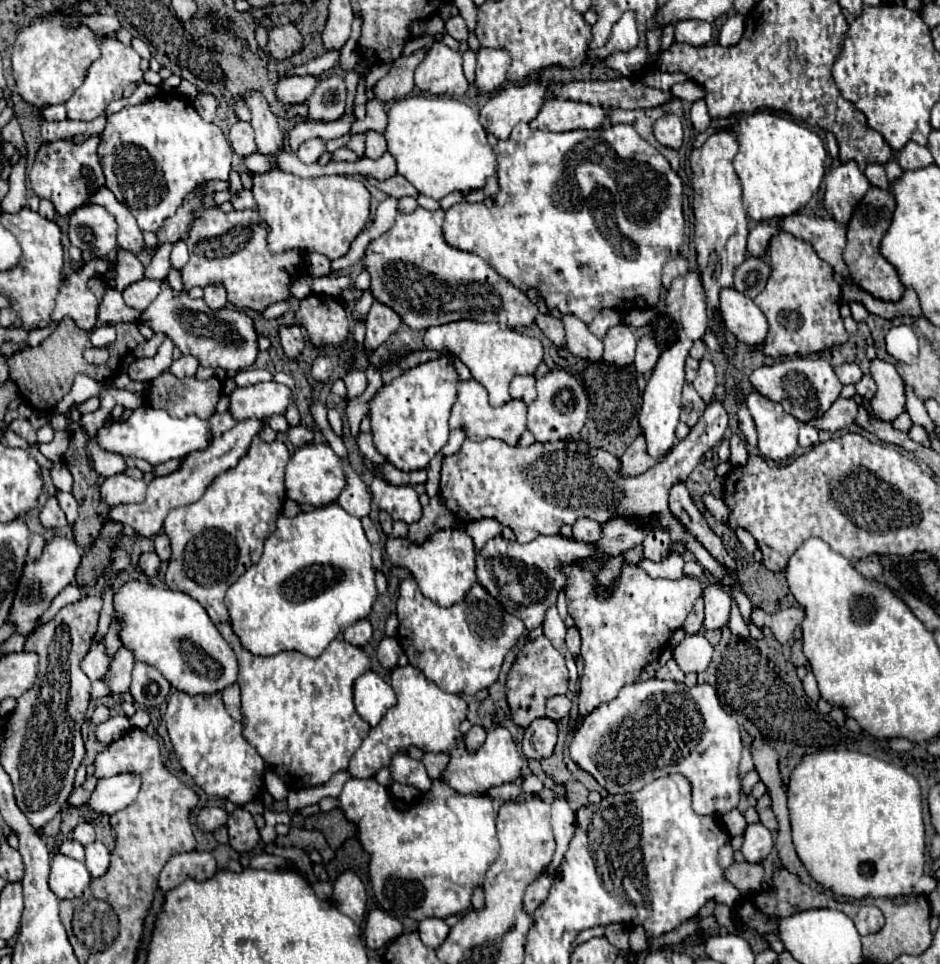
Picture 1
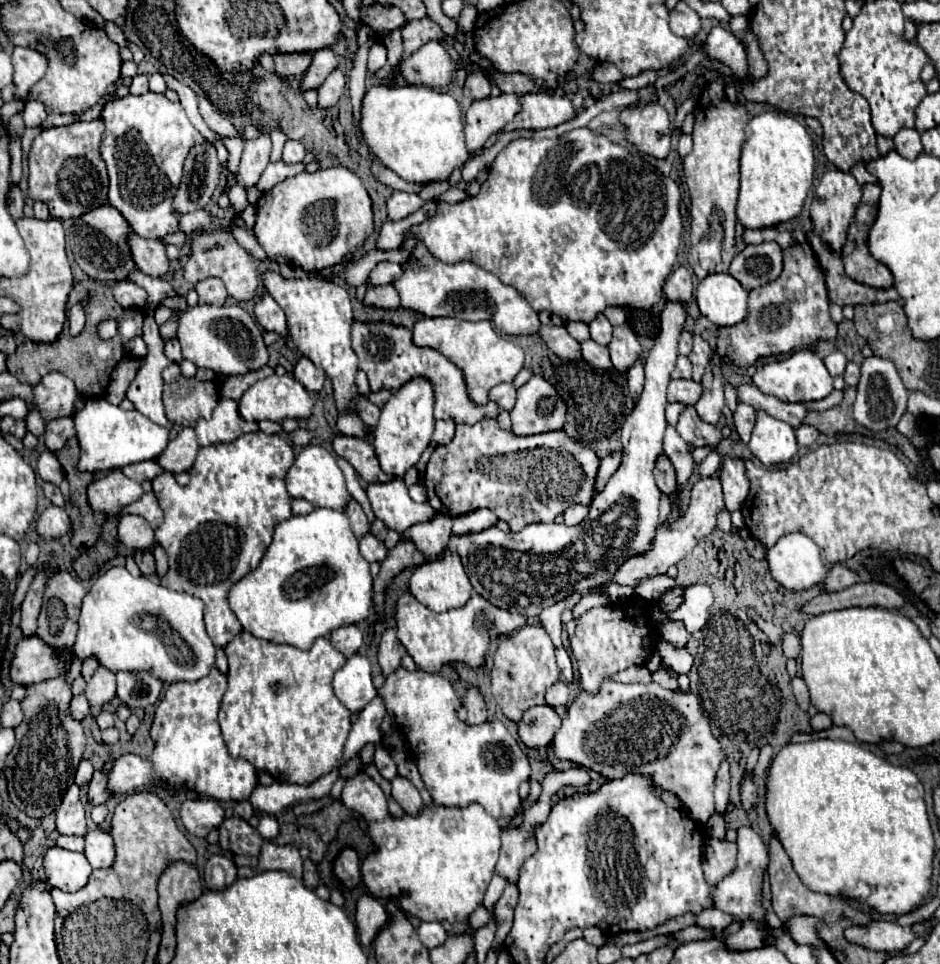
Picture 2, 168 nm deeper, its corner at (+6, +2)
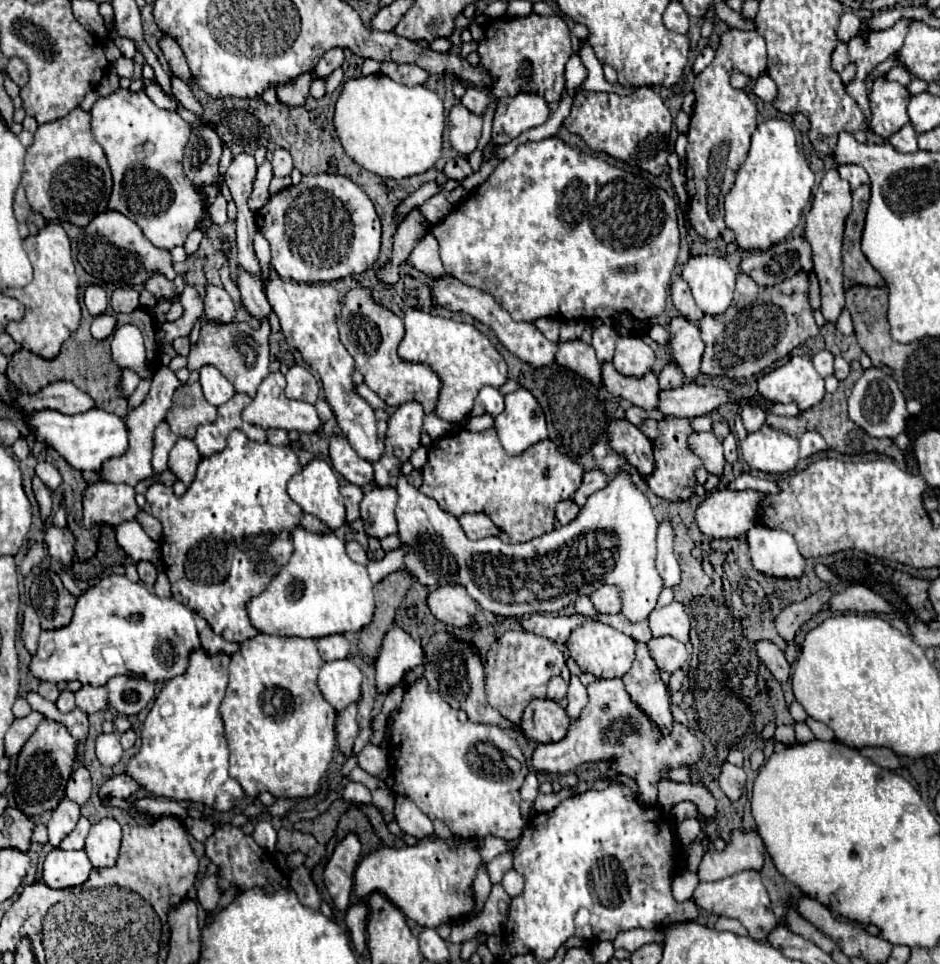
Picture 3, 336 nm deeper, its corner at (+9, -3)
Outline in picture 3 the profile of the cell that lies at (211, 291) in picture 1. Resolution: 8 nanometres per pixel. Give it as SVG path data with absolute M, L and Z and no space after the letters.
M207 286L205 294L205 316L209 320L233 322L235 320L235 304L223 286Z

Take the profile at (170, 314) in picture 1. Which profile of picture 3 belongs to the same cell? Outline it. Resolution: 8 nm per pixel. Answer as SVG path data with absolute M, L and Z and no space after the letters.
M247 322L203 324L199 344L191 346L187 368L189 372L193 372L193 370L199 370L203 364L213 364L235 386L237 392L245 392L253 398L259 384L269 374L269 342L267 342L269 330L271 326L267 322L261 322L259 338L257 338L257 332Z

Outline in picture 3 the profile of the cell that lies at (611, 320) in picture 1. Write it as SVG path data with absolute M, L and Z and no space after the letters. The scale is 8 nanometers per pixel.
M599 326L593 332L593 348L597 352L599 362L611 362L613 352L615 352L615 342L617 342L617 332L611 326Z

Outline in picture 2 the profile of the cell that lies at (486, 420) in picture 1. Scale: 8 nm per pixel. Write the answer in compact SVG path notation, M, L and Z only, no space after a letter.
M358 323L352 325L352 349L358 355L358 367L368 375L370 389L380 391L382 387L396 391L400 385L414 377L426 377L434 385L436 393L436 405L434 405L434 417L444 421L460 423L478 423L480 419L496 419L500 415L500 407L496 403L488 401L486 405L476 405L470 395L464 381L464 373L448 361L442 353L430 347L416 347L410 335L410 329L396 327L388 323Z

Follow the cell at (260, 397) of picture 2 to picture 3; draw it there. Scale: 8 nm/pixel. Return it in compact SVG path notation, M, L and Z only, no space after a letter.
M271 372L259 386L257 396L251 404L243 410L243 420L249 424L257 424L261 428L283 428L283 430L297 430L299 434L311 434L321 426L317 410L313 404L301 400L289 400L285 396L285 376L281 372Z

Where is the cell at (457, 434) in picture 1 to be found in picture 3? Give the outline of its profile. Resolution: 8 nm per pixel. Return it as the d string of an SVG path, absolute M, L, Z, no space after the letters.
M421 308L405 312L405 338L399 344L399 356L407 362L421 362L433 368L441 380L437 398L437 416L447 422L461 422L473 408L473 400L483 386L499 388L507 382L507 364L485 334L467 322L429 314Z

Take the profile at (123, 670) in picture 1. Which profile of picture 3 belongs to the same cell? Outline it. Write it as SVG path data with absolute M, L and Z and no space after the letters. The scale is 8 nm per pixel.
M85 684L79 692L75 692L75 702L77 702L77 708L83 710L85 714L93 714L93 712L99 712L99 710L105 710L107 708L107 688L105 686L89 686Z

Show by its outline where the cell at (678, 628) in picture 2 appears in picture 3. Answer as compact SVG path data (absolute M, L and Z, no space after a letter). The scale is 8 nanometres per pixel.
M671 636L651 638L647 642L647 646L649 646L653 660L657 662L657 668L661 672L669 672L669 674L683 668L683 664L687 662L687 656L689 656L685 644L681 644L679 640L671 638Z

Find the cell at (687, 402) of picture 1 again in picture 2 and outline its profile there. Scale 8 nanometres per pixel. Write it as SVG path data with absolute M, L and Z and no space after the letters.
M686 405L684 411L680 413L678 425L676 425L678 435L690 443L692 447L702 447L702 445L718 445L722 435L716 427L710 427L708 423L704 423L696 409L692 405Z

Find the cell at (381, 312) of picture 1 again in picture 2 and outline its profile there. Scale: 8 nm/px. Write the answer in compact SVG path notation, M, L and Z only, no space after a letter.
M380 285L366 291L364 305L368 307L382 307L382 309L398 309L400 297L392 285Z

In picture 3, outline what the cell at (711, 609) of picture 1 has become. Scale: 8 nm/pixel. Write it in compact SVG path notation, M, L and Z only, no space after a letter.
M671 602L663 608L655 608L649 614L649 626L651 626L651 632L655 638L673 636L683 644L689 642L691 618L687 614L687 608L679 602Z

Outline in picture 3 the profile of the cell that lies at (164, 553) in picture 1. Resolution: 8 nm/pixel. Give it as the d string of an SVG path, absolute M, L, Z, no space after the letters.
M161 572L157 576L157 582L155 582L153 588L155 588L155 594L161 596L161 598L169 598L171 596L171 586L169 586L169 580L167 580L167 574L165 572Z

